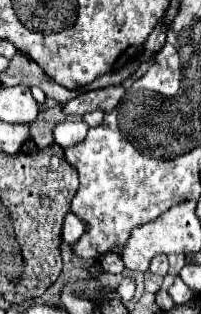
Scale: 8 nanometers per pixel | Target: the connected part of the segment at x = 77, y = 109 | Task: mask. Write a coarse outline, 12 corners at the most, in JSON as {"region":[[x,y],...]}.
{"region":[[123,85],[85,91],[65,103],[65,113],[111,111],[125,95]]}

